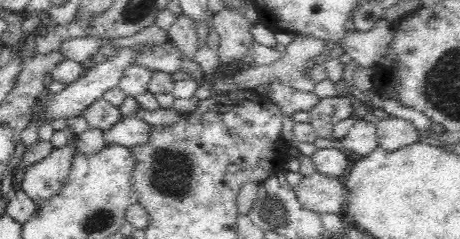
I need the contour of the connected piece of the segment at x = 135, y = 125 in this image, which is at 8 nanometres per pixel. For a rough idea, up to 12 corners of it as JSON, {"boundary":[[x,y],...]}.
{"boundary":[[123,116],[103,141],[128,149],[150,140],[153,127]]}

